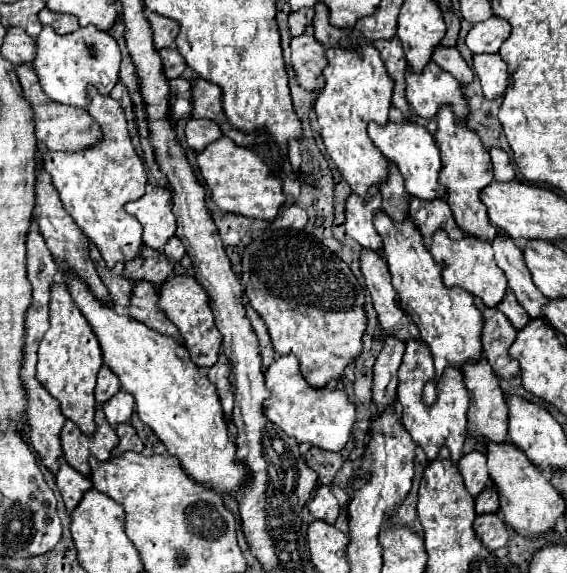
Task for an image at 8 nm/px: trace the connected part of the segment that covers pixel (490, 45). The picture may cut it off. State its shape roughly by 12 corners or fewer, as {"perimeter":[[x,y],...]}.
{"perimeter":[[491,17],[471,27],[471,53],[497,53],[509,37],[507,21]]}

